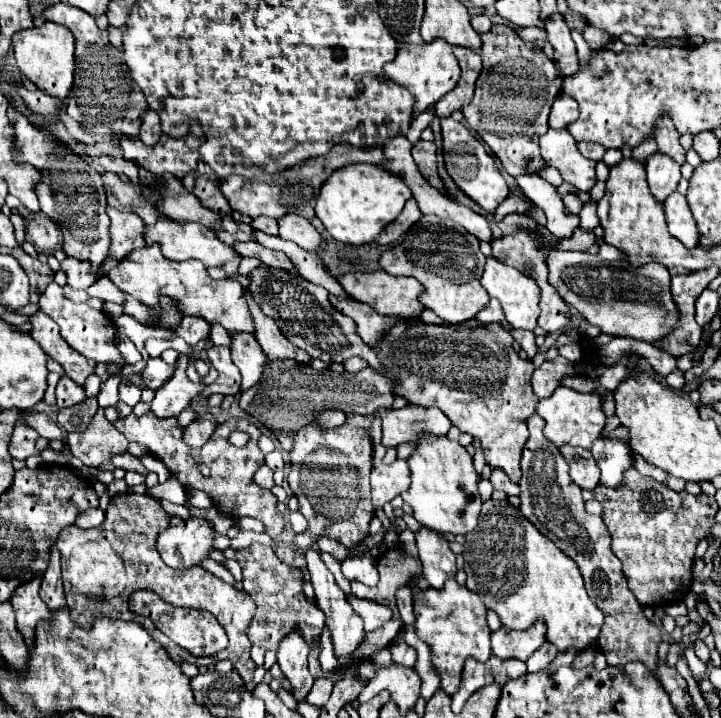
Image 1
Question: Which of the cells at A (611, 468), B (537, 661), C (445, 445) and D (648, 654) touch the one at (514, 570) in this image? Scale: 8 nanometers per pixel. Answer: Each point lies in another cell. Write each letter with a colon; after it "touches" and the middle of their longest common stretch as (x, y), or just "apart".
A: apart
B: touches (553, 645)
C: touches (477, 520)
D: touches (579, 573)

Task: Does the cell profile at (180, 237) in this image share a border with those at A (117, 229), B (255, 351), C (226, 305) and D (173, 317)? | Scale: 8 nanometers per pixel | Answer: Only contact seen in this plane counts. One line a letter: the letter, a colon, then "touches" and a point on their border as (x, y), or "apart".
A: touches (143, 236)
B: apart
C: touches (176, 260)
D: apart

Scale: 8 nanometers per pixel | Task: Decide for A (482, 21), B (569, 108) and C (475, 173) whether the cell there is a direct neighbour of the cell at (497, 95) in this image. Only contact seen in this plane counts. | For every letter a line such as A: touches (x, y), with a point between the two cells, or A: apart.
A: touches (488, 31)
B: touches (550, 109)
C: touches (475, 134)

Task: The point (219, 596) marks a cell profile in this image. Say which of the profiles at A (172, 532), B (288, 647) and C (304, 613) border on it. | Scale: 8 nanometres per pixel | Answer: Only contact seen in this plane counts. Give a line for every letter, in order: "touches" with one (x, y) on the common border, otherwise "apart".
A: touches (161, 556)
B: apart
C: touches (252, 617)

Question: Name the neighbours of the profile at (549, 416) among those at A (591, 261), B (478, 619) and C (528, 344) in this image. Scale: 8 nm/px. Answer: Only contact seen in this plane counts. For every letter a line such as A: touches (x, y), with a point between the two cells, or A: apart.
A: apart
B: apart
C: apart

